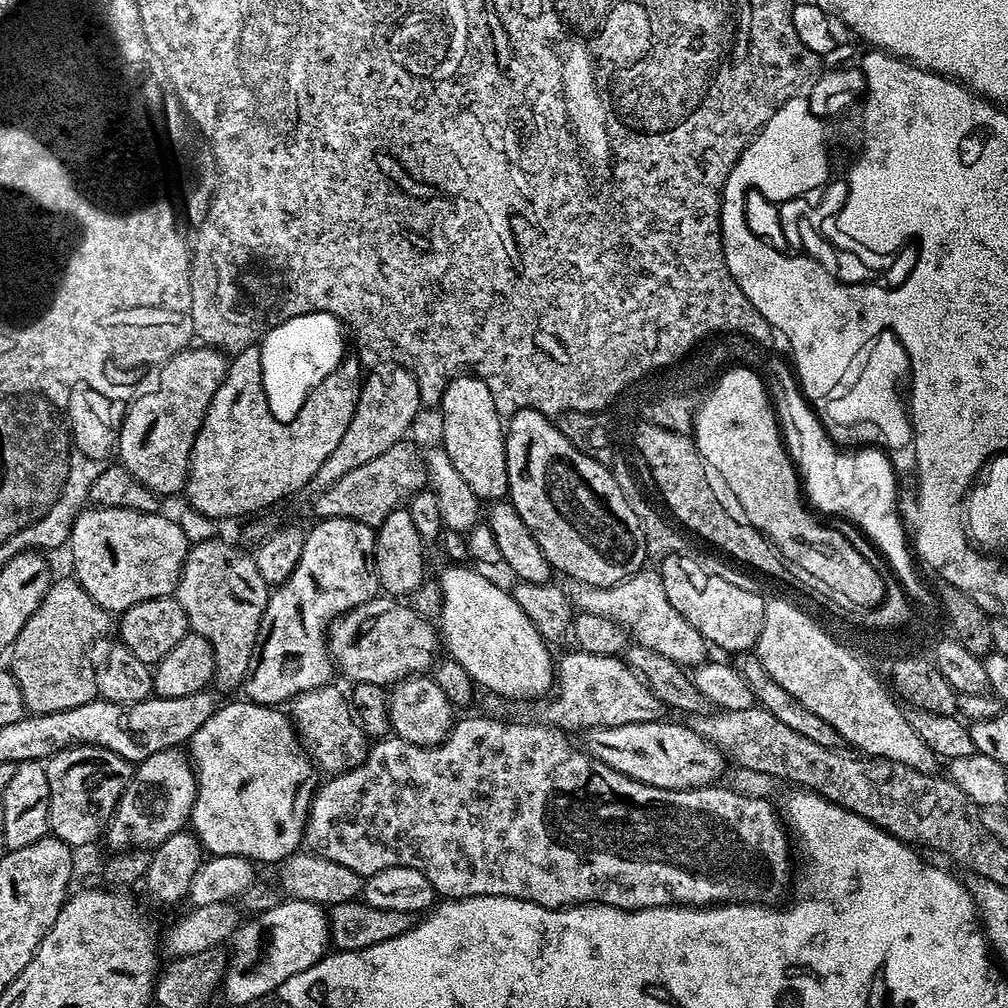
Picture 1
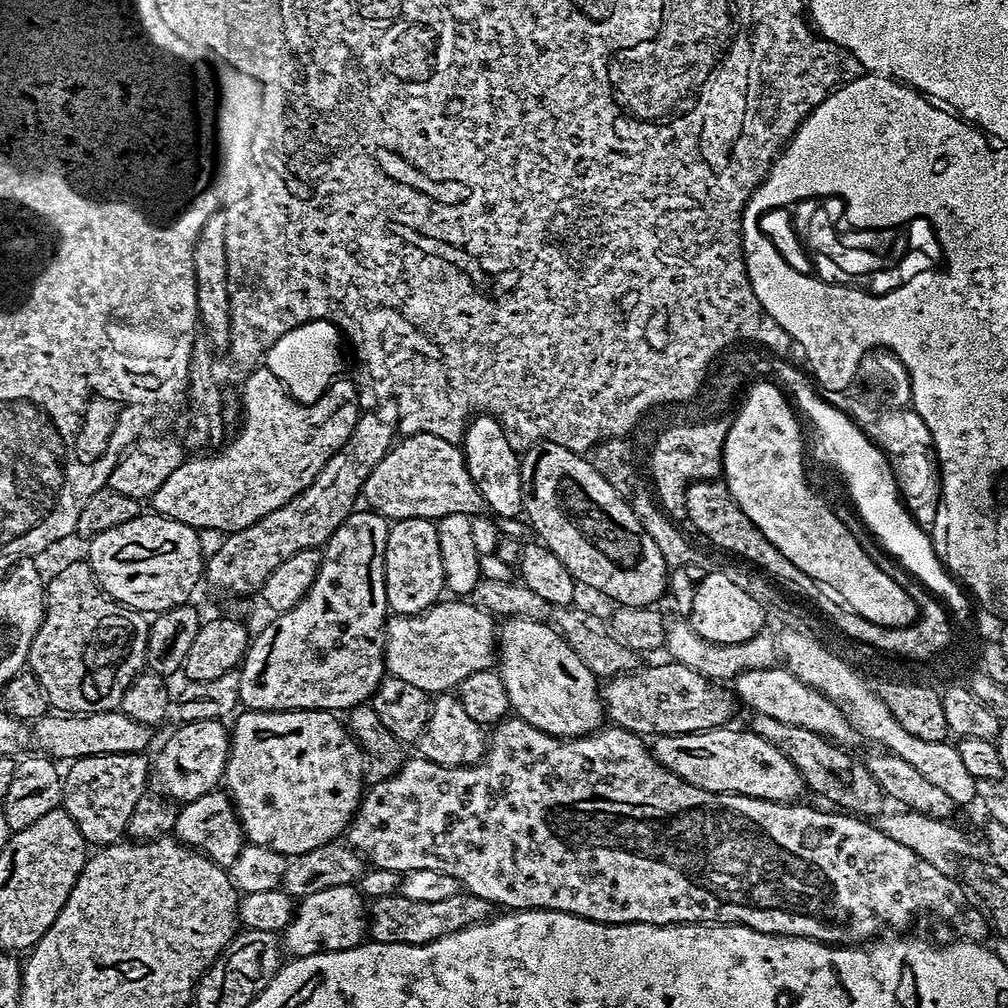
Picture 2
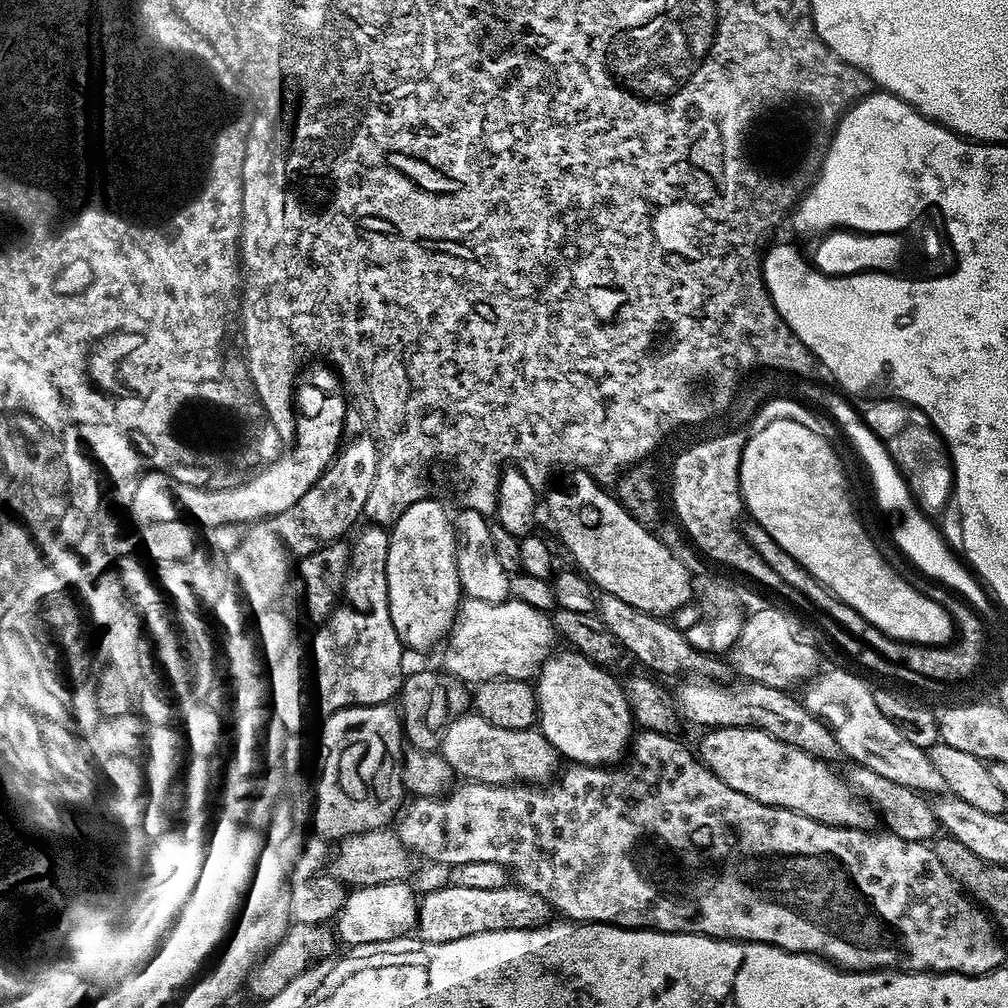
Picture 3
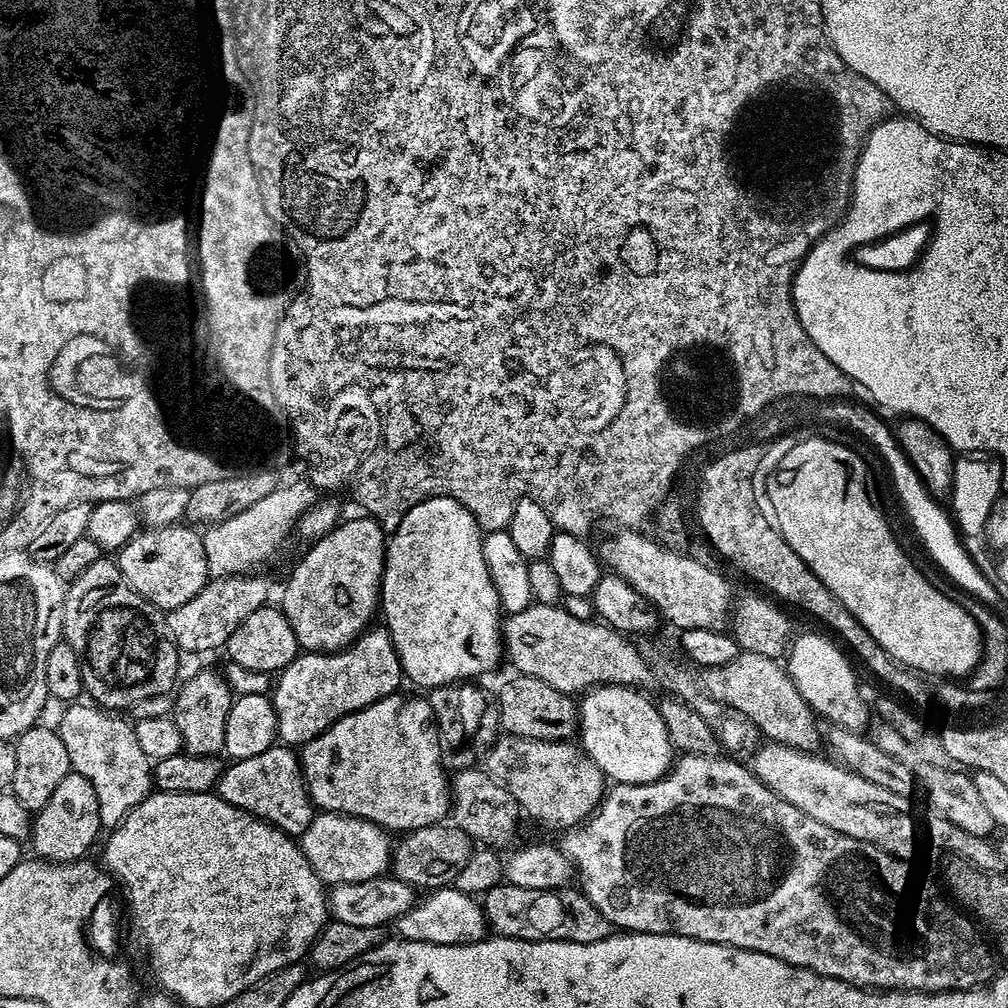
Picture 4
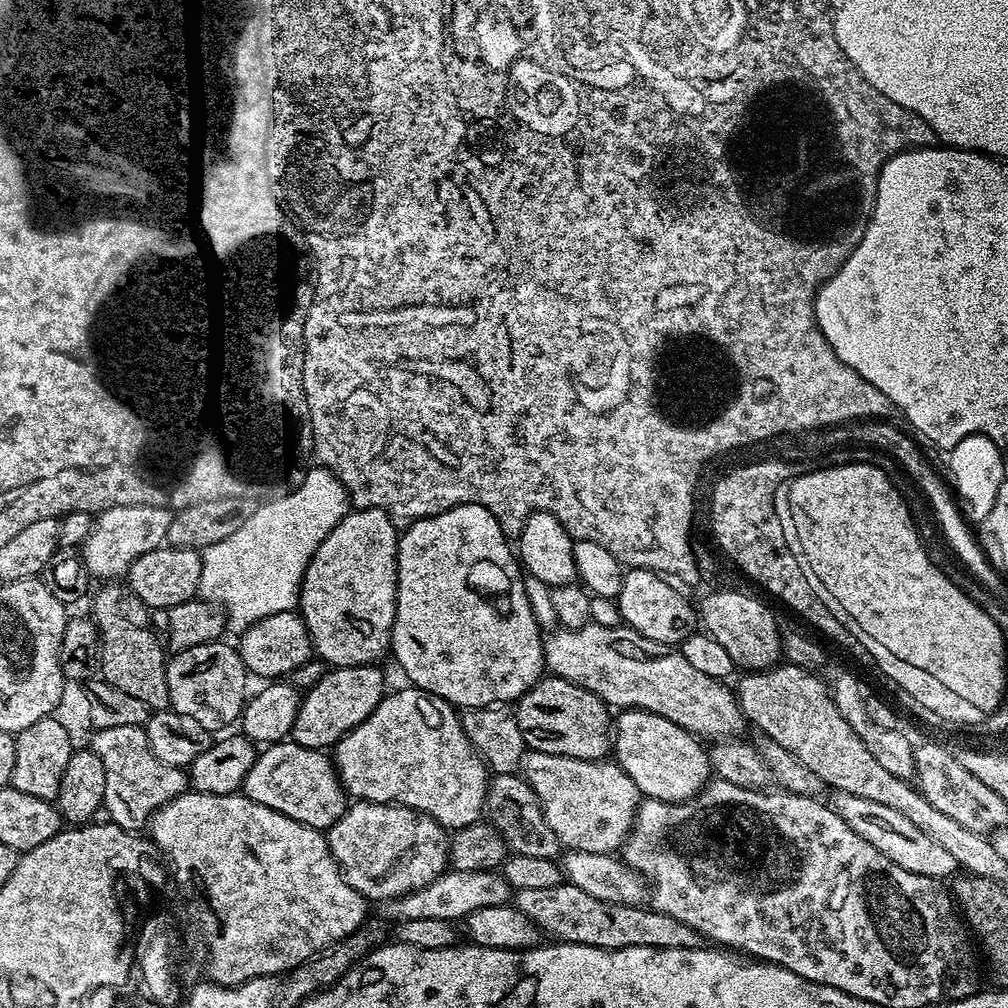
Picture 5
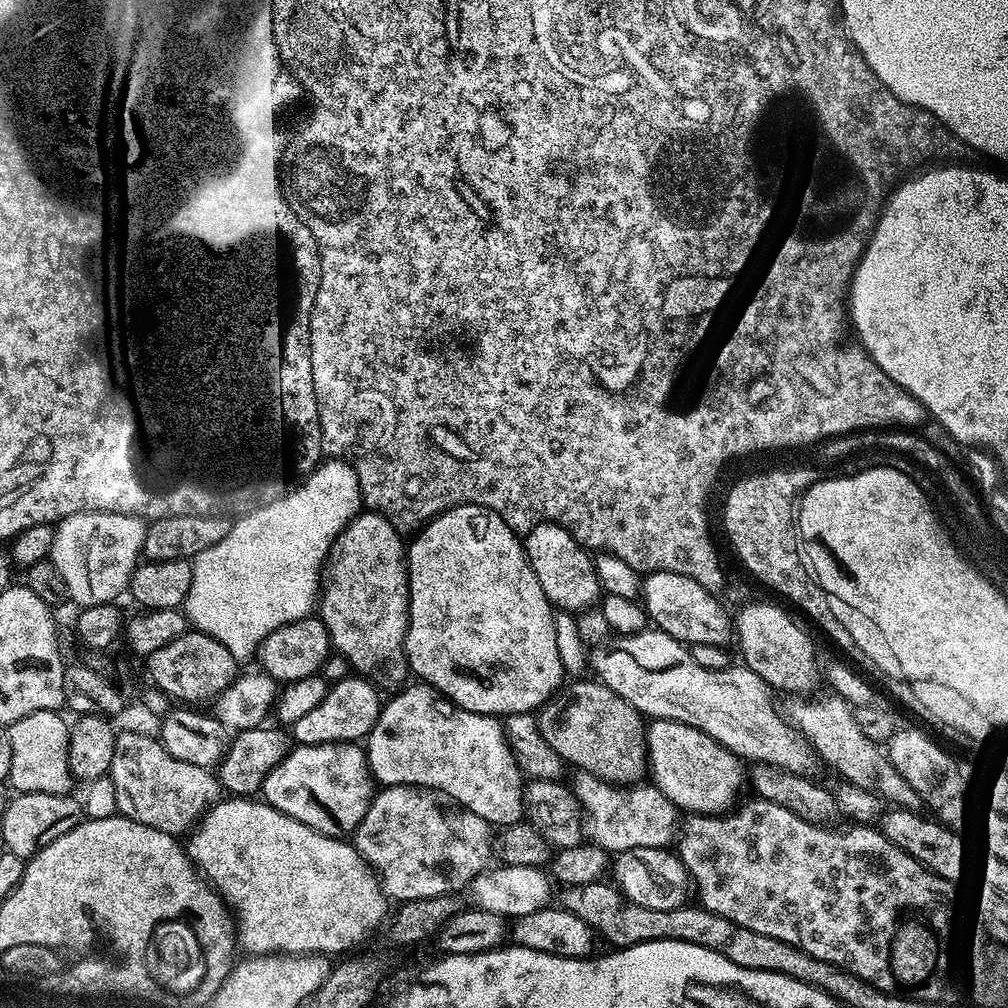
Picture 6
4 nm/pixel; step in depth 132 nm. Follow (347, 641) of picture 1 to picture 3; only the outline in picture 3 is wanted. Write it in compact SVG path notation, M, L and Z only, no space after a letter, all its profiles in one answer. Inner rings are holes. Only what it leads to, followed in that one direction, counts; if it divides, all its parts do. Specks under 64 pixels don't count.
M509 598L495 604L465 599L456 621L435 653L435 667L453 681L465 680L469 686L484 680L531 681L553 655L556 640L558 633L553 617L534 610L525 600Z

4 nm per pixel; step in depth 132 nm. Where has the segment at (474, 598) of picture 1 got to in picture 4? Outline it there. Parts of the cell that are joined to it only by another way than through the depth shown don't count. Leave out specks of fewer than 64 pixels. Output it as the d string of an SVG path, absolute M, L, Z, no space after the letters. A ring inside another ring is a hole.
M601 684L578 704L578 740L584 753L604 771L609 781L618 784L661 780L674 763L674 749L659 707L640 692L643 691L623 684Z

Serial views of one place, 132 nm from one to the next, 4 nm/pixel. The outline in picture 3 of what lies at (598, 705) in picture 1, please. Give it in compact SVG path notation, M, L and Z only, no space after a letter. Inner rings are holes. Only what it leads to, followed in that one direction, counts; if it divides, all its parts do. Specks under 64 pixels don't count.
M688 678L685 684L674 688L676 711L685 721L702 726L708 730L714 728L754 728L762 729L779 741L794 746L816 759L832 762L840 751L832 731L821 720L805 710L801 701L788 696L785 689L776 689L768 685L742 682L740 686L721 681L700 678Z

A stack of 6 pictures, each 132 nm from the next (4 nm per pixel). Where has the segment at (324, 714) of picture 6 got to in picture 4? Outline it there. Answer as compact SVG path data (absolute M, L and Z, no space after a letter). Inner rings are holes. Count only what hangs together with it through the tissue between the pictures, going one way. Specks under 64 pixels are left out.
M369 627L348 648L338 652L304 652L297 654L275 677L270 699L276 711L276 735L285 745L303 746L318 738L334 722L351 712L369 708L374 702L393 695L402 681L400 659L387 627Z

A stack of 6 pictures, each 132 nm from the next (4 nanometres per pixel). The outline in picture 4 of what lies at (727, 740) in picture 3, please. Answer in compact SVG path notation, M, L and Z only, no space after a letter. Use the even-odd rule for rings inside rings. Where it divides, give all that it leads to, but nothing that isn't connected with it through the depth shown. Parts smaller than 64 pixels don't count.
M764 742L751 757L750 767L778 798L790 802L790 806L798 806L798 810L810 818L818 818L822 826L873 844L891 856L911 857L916 848L916 824L904 809L905 799L828 760L823 760L820 754L802 752L786 744Z

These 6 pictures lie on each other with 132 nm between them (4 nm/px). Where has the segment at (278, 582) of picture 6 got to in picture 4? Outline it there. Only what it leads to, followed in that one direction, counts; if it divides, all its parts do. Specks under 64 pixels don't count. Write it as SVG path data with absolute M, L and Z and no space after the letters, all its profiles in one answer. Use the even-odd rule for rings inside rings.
M307 482L278 486L266 498L254 502L254 506L246 506L234 518L226 518L222 522L203 529L204 549L206 550L206 566L209 577L239 576L252 574L275 554L288 531L306 509L318 499L317 489Z

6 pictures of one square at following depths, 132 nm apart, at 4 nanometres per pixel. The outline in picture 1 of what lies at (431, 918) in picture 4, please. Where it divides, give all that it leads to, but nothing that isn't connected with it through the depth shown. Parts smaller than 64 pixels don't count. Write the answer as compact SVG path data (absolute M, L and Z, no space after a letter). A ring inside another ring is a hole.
M281 899L270 910L245 919L235 931L230 940L232 956L227 957L224 978L222 981L222 996L232 1004L252 1004L269 997L286 978L294 978L294 974L302 974L310 966L324 959L330 948L328 939L328 913L321 905L305 900Z

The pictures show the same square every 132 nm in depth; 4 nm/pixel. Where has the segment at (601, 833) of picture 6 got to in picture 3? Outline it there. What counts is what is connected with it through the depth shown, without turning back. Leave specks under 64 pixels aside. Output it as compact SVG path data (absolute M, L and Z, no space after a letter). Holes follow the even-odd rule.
M475 714L458 716L444 729L438 753L457 777L464 776L460 778L478 784L544 786L561 771L560 753L535 727L506 730Z

